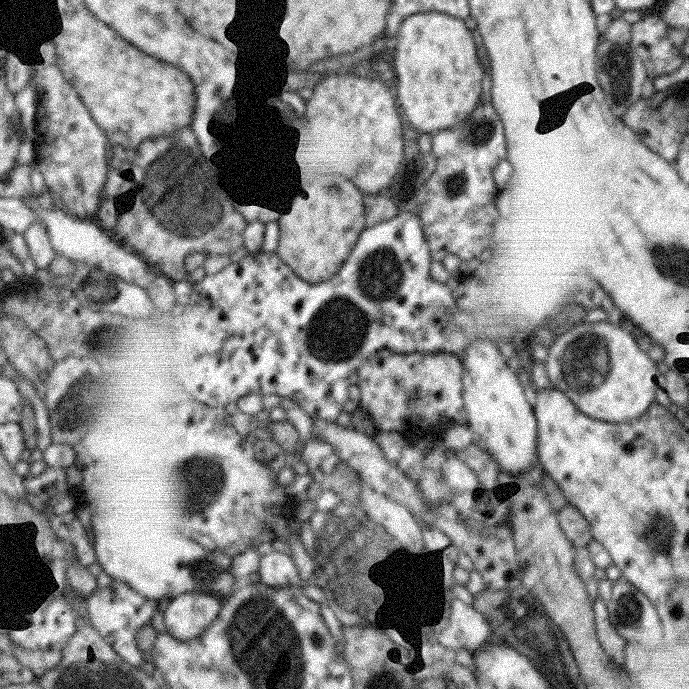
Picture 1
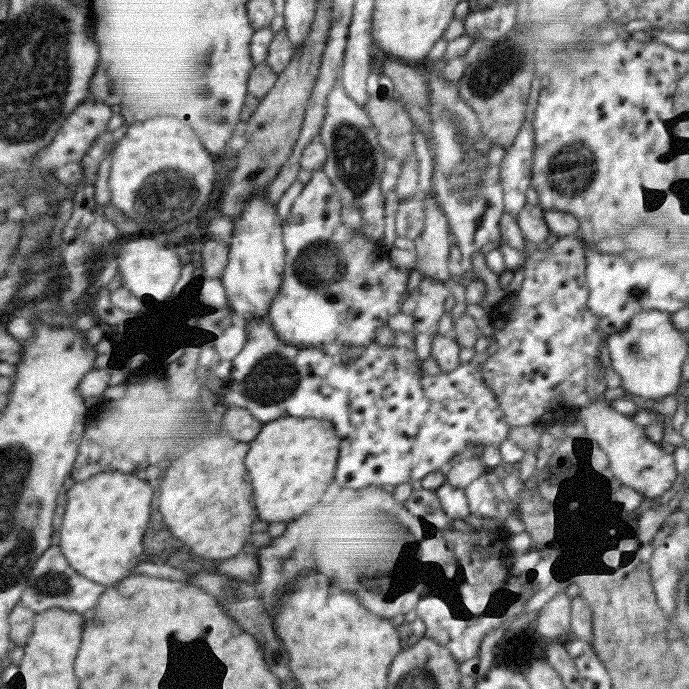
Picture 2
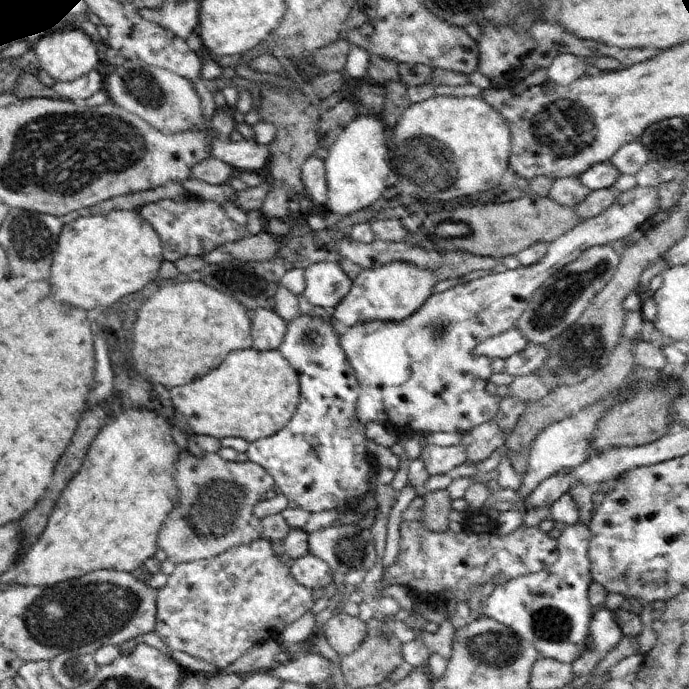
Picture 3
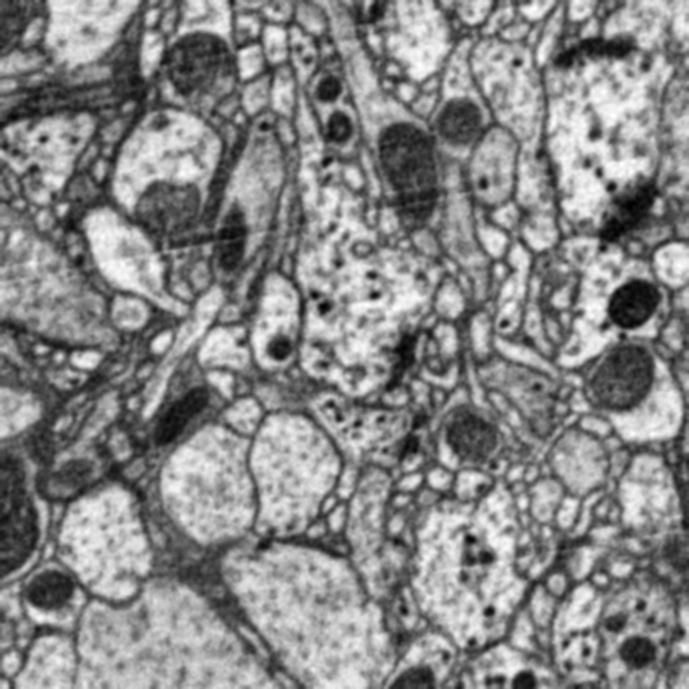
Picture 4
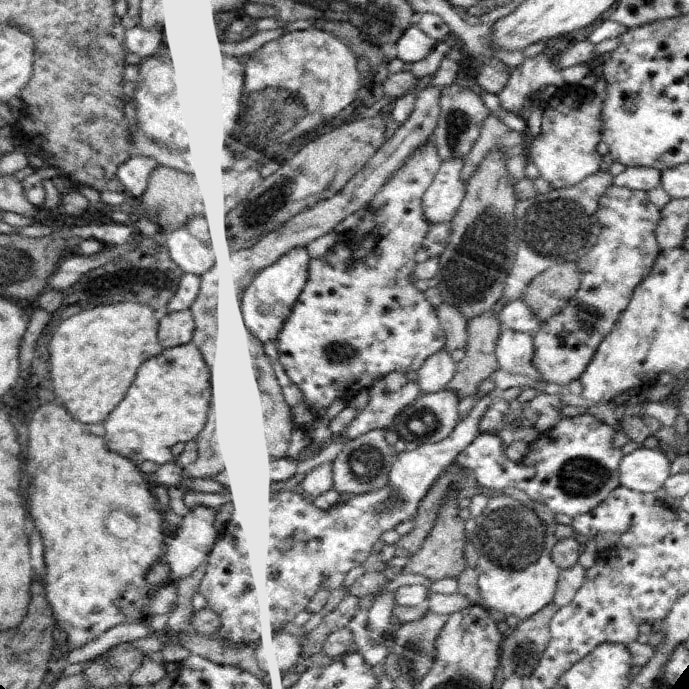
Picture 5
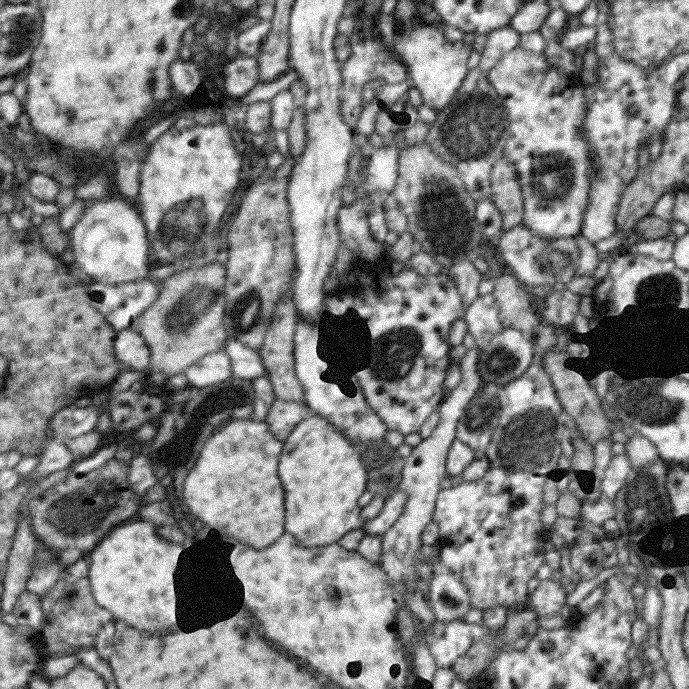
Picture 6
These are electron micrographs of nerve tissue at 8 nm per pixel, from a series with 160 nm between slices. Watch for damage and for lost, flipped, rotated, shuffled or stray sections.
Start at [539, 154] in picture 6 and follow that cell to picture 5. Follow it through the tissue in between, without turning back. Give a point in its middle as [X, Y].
[625, 253]

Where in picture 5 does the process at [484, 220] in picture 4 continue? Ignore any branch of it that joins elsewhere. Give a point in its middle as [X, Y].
[515, 351]

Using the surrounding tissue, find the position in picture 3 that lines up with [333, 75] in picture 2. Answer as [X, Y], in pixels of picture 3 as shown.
[614, 253]

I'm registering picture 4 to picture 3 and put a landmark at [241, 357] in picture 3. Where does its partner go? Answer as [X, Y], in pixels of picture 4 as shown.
[255, 455]

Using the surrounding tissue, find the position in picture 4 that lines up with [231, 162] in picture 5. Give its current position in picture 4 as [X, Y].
[171, 269]

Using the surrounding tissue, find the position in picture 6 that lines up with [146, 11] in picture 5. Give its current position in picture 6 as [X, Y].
[48, 197]

